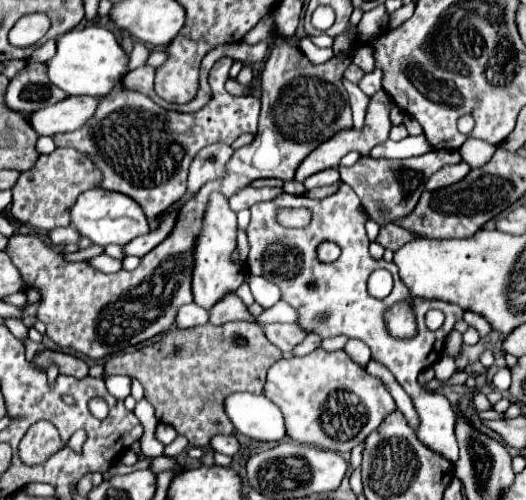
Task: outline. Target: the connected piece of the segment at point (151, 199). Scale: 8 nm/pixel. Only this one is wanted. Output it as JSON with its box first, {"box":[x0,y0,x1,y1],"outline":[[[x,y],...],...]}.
{"box":[54,58,260,218],"outline":[[[220,58],[212,70],[210,70],[210,86],[214,90],[212,100],[198,112],[192,114],[178,114],[172,110],[164,110],[160,108],[156,102],[152,102],[150,98],[146,98],[140,92],[124,92],[120,88],[120,84],[116,84],[116,88],[112,90],[112,94],[100,102],[94,118],[82,126],[76,132],[68,132],[68,134],[56,134],[54,142],[60,148],[74,148],[82,154],[86,154],[100,170],[102,170],[102,188],[106,190],[116,190],[122,192],[130,198],[134,198],[144,214],[148,218],[158,218],[162,212],[166,212],[172,204],[176,204],[178,200],[182,200],[186,196],[186,182],[188,182],[188,168],[192,164],[192,158],[196,158],[196,154],[210,144],[216,142],[224,142],[224,144],[232,144],[238,136],[250,132],[256,134],[258,130],[258,116],[260,116],[260,98],[256,96],[230,96],[224,90],[224,82],[228,80],[228,70],[232,66],[232,58]]]}

